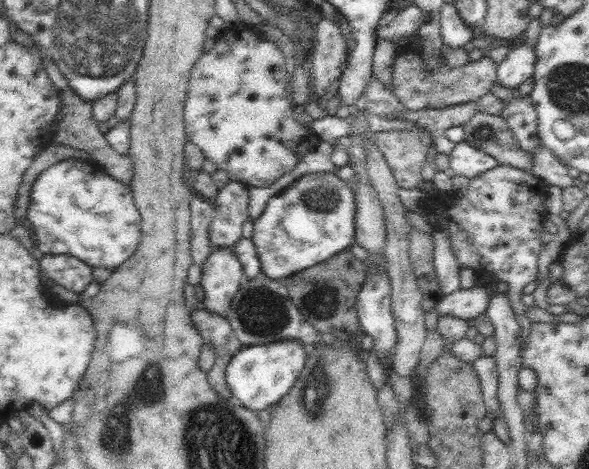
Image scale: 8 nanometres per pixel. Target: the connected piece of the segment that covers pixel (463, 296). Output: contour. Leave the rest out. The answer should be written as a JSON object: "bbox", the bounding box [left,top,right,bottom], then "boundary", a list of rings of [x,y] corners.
{"bbox":[436,285,491,320],"boundary":[[[476,285],[468,290],[458,289],[456,292],[443,295],[436,303],[440,317],[452,315],[464,320],[476,319],[487,311],[491,294],[485,287]]]}

